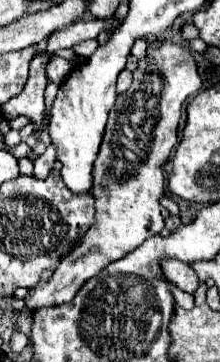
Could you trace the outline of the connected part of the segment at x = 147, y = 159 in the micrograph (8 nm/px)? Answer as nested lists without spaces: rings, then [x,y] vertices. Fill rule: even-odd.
[[[150,41],[146,59],[138,61],[138,69],[134,71],[134,83],[126,93],[120,93],[114,109],[110,111],[106,133],[94,161],[92,171],[92,195],[96,199],[96,221],[82,237],[82,241],[64,257],[54,275],[46,283],[38,283],[26,295],[28,309],[40,309],[50,305],[62,305],[74,299],[76,291],[84,285],[84,281],[96,277],[108,263],[122,259],[126,253],[142,245],[148,237],[158,235],[164,229],[166,217],[170,217],[168,209],[162,207],[160,199],[164,197],[164,171],[162,165],[168,161],[170,151],[178,143],[178,123],[182,117],[184,101],[194,95],[202,87],[202,81],[196,71],[196,61],[188,47],[176,45],[174,41]]]

